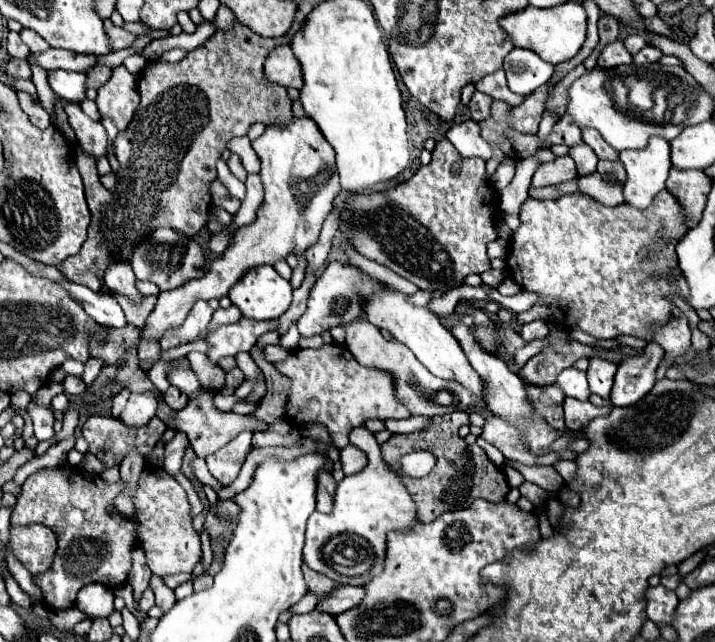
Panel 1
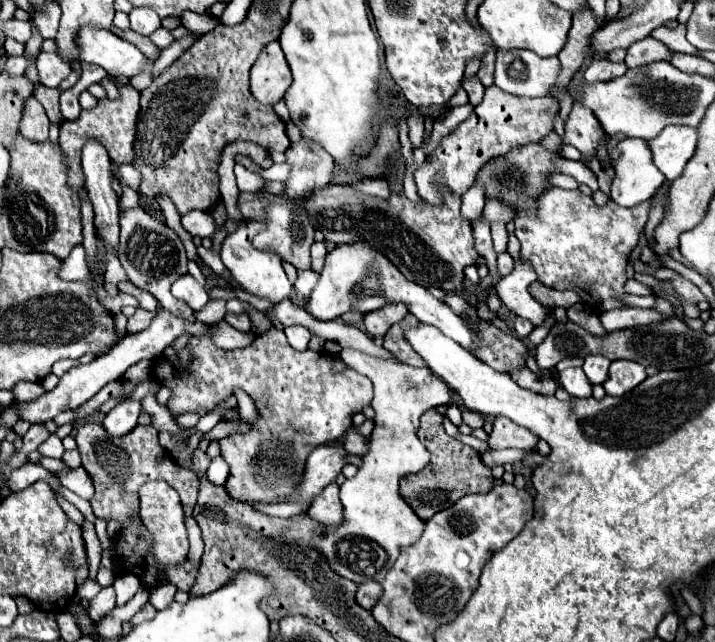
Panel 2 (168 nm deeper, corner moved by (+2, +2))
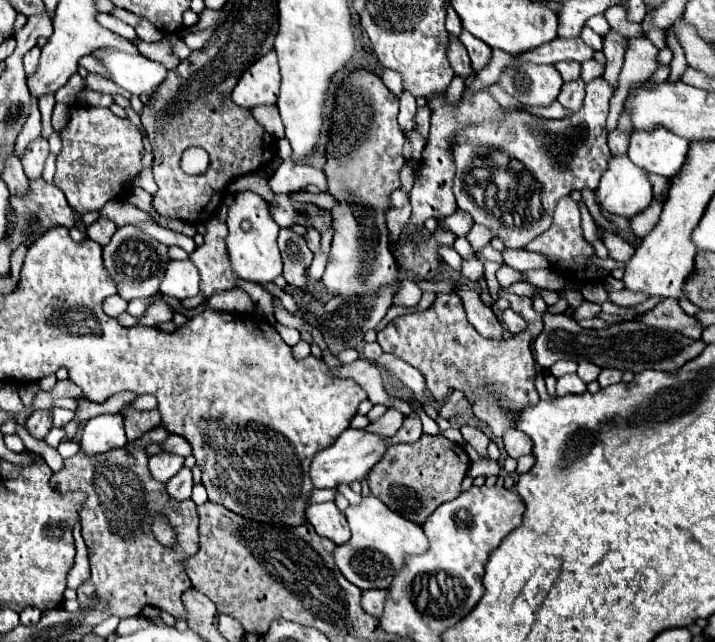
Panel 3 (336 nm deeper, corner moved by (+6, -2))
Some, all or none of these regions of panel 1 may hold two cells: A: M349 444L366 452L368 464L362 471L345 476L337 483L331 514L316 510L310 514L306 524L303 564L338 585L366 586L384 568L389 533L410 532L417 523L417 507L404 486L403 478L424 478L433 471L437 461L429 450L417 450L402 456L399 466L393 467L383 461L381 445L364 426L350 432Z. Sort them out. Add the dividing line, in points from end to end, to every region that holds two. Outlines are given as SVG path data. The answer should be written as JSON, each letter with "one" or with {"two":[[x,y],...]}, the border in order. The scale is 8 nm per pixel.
{"A":"one"}

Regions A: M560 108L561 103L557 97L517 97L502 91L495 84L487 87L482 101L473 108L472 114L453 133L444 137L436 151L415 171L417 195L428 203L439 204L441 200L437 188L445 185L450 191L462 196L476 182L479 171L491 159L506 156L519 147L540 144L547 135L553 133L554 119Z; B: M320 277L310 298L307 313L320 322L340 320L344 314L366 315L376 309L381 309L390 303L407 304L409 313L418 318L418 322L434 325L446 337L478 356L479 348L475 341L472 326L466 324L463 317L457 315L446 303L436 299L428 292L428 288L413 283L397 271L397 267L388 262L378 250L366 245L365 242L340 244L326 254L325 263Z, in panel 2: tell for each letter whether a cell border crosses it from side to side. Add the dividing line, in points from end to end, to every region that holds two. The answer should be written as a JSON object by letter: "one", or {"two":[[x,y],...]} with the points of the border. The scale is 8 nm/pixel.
{"A":"one","B":"one"}

